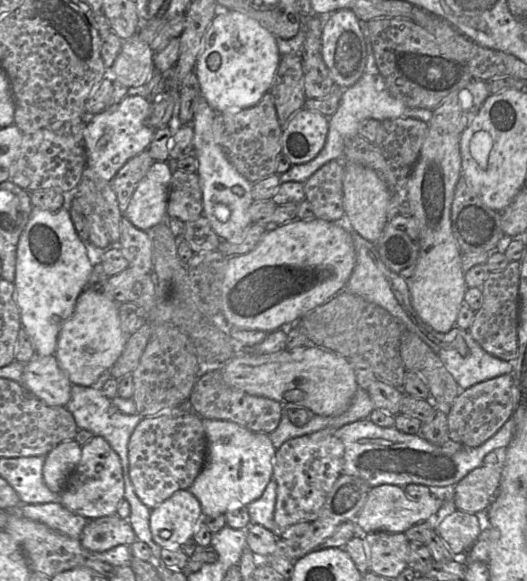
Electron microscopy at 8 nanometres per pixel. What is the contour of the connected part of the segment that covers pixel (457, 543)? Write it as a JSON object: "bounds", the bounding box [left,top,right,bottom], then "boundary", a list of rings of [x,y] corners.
{"bounds":[438,510,484,563],"boundary":[[[456,510],[442,520],[438,533],[455,555],[454,561],[461,563],[484,528],[477,515]]]}

